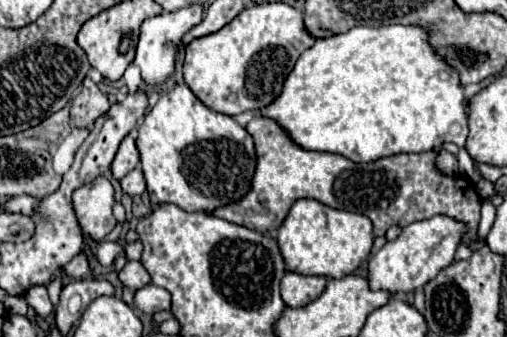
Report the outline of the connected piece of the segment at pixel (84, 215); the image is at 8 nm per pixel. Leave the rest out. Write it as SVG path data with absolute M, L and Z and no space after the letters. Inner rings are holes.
M100 176L72 194L78 224L92 240L104 240L118 224L112 216L114 188L108 178Z

